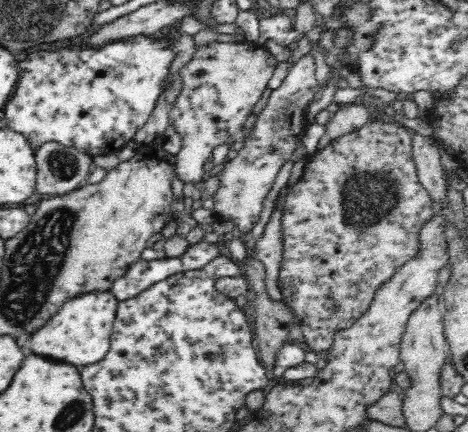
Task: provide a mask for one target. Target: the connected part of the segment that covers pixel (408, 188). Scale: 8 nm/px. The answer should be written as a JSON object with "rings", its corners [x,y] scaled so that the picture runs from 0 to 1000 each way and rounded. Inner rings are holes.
{"rings":[[[812,275],[812,280],[791,278],[769,301],[729,315],[673,356],[652,361],[654,368],[639,384],[637,407],[620,424],[622,438],[605,454],[605,477],[600,479],[605,583],[594,630],[596,664],[600,664],[600,681],[605,683],[600,697],[641,741],[641,759],[652,780],[650,792],[660,799],[669,815],[679,819],[699,815],[712,799],[718,771],[750,759],[754,748],[784,722],[801,678],[821,653],[827,653],[844,634],[844,625],[891,593],[891,574],[900,569],[895,537],[900,537],[904,519],[912,509],[921,509],[921,500],[925,500],[925,465],[912,438],[893,414],[893,398],[880,359],[878,308],[870,296],[838,280],[823,280],[823,275]],[[712,708],[722,708],[722,720],[712,720]]]}

